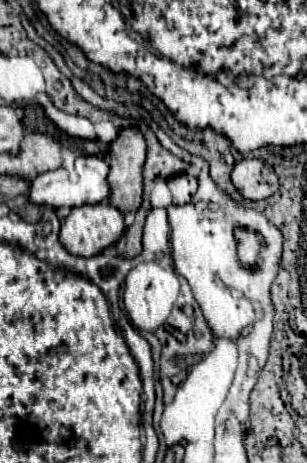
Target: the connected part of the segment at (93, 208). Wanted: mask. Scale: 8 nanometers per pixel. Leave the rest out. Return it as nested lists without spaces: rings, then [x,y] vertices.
[[[100,202],[100,204],[84,204],[78,208],[72,208],[70,214],[62,220],[58,238],[60,238],[62,246],[66,246],[66,250],[70,250],[70,254],[88,258],[88,256],[100,254],[108,246],[114,246],[118,242],[118,238],[122,236],[122,232],[124,232],[122,214],[116,208],[112,208],[108,202]]]

